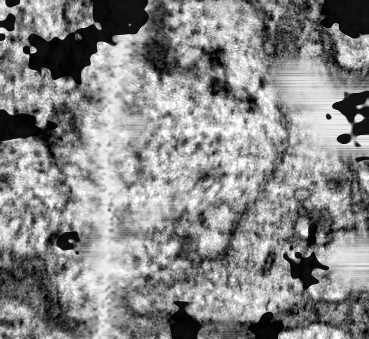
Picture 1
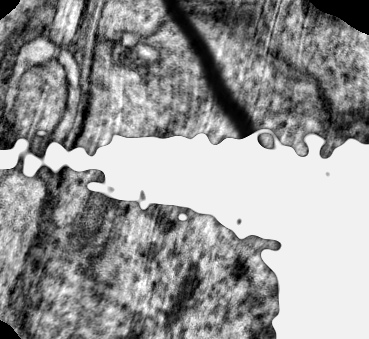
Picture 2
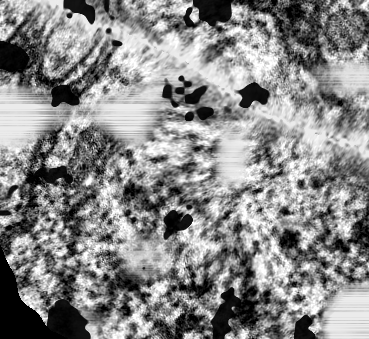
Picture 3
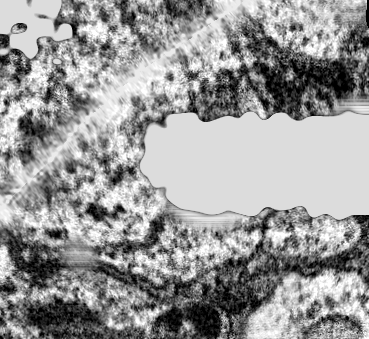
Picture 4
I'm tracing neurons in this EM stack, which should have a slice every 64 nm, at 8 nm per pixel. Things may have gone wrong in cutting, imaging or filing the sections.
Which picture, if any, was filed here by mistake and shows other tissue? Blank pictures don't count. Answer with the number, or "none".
none

